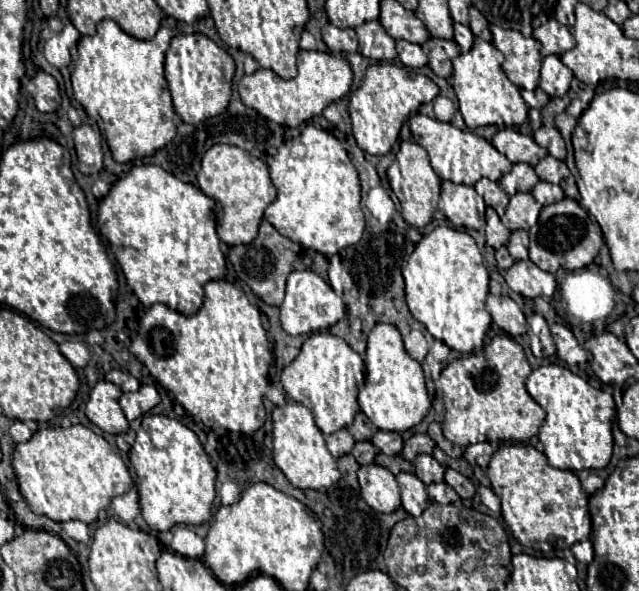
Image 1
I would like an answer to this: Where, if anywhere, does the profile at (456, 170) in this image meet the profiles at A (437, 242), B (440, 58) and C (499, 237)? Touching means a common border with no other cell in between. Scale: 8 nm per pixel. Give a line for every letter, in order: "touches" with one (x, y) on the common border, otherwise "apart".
A: apart
B: apart
C: apart

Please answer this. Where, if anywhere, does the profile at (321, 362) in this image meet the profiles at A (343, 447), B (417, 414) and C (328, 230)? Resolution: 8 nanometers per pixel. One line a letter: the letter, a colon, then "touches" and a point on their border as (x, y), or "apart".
A: touches (336, 430)
B: touches (363, 385)
C: apart

